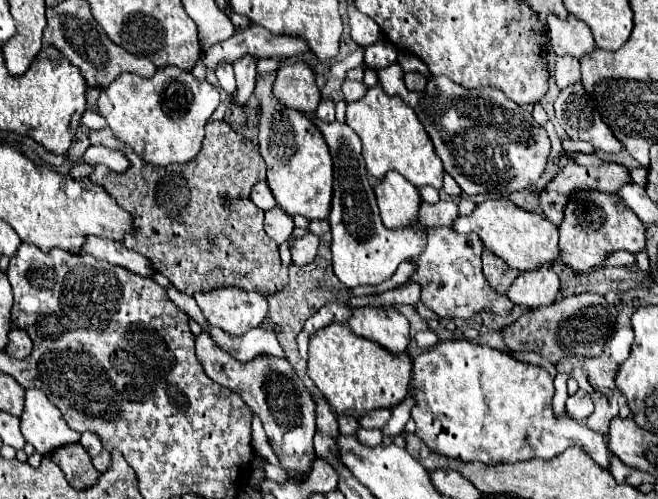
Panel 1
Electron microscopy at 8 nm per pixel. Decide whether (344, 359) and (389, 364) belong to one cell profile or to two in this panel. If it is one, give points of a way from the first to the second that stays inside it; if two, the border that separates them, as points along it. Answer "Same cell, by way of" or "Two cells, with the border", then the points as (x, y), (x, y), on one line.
Same cell, by way of (365, 361)

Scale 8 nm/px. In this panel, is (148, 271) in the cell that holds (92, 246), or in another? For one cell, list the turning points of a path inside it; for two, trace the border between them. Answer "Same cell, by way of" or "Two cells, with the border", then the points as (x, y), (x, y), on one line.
Same cell, by way of (120, 259)

